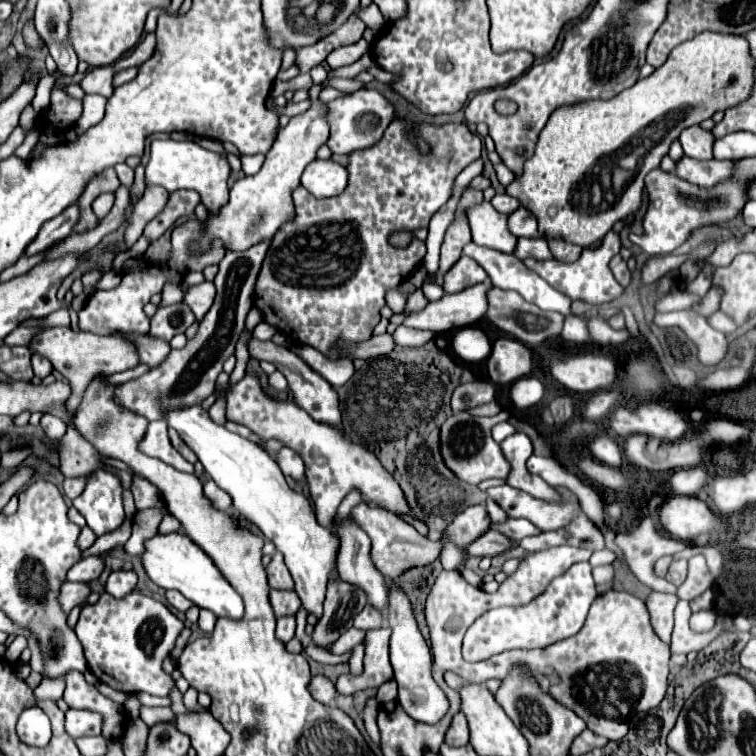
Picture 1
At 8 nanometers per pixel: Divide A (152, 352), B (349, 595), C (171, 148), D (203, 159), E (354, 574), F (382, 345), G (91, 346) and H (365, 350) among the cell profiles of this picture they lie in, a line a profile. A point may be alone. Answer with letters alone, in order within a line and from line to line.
A
B
C D
E
F H
G

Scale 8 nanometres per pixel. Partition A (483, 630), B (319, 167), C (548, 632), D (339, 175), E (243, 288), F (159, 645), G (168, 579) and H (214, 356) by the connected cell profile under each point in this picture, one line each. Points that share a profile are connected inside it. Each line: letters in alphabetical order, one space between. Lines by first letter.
A C
B D
E H
F
G

